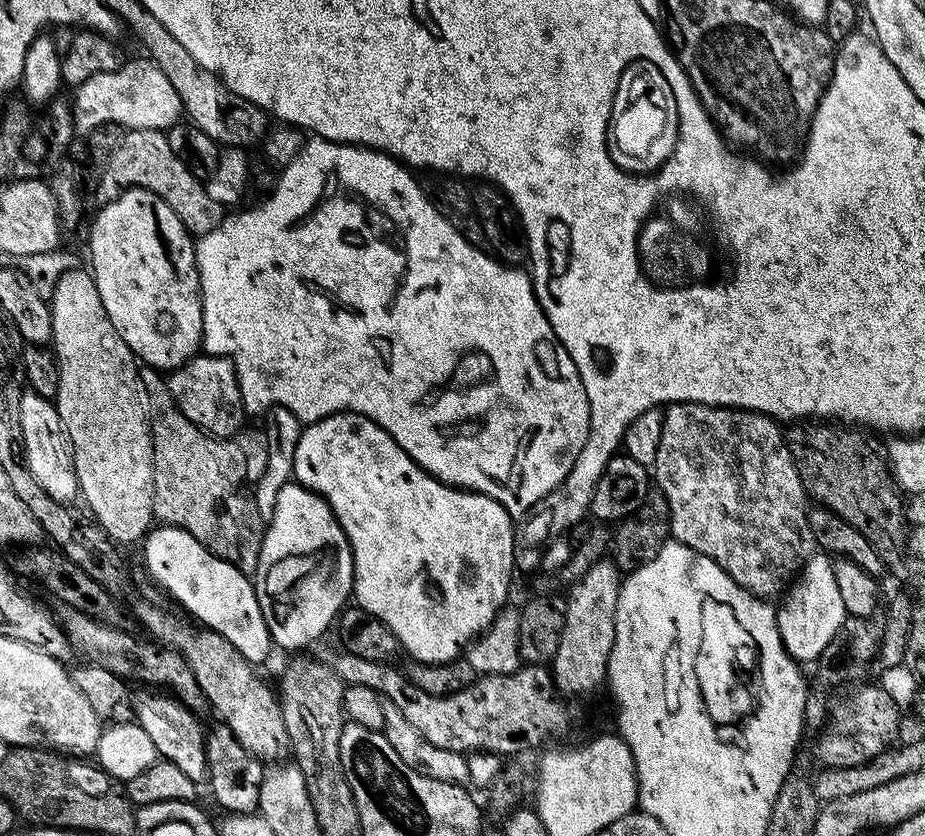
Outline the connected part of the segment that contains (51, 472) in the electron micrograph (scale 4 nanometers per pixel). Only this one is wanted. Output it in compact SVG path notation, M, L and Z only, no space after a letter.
M26 390L20 399L20 417L24 439L24 460L30 466L30 474L38 478L42 490L46 490L50 498L63 504L75 501L80 487L74 470L72 443L68 441L62 418L56 413L55 403L33 390Z

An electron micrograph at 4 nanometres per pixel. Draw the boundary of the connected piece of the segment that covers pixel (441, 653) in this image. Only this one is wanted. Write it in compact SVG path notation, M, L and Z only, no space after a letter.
M335 412L332 416L315 420L301 431L298 438L297 450L294 451L293 477L295 483L303 484L305 488L317 492L321 498L328 501L332 513L336 515L336 521L346 534L348 545L352 547L355 603L382 622L386 622L386 626L394 630L401 649L405 653L409 652L412 660L420 660L423 664L441 664L447 660L457 659L480 633L492 625L497 612L509 603L508 587L512 584L512 572L514 573L516 568L514 562L516 533L513 517L509 516L508 511L494 498L484 496L481 492L469 492L451 484L443 484L429 472L425 472L412 461L406 450L402 450L402 446L398 446L398 442L394 442L392 435L381 424L375 424L370 418L359 416L356 412Z

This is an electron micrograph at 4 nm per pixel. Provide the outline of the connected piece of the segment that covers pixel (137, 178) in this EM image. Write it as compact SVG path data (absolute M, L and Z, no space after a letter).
M134 128L125 131L116 149L110 154L110 162L100 175L100 181L94 193L97 205L103 206L120 197L121 192L130 188L147 188L178 214L178 218L193 237L205 236L223 222L226 215L225 205L210 198L205 188L205 181L200 180L170 150L167 135L158 128Z

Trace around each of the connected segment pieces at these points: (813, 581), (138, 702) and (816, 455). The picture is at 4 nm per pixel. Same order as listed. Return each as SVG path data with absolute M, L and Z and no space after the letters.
M814 554L809 558L787 589L783 597L784 605L779 605L776 613L776 625L780 630L784 649L797 662L819 661L826 646L830 646L834 634L838 634L846 618L838 591L838 582L834 579L832 561L833 557L827 554Z
M144 690L148 692L137 691L132 698L132 714L135 723L142 726L142 730L146 730L146 734L154 742L156 754L159 759L174 762L174 766L178 766L178 770L182 770L182 774L187 774L191 780L204 782L208 779L208 759L206 758L206 735L205 725L200 725L200 720L193 709L187 708L182 701L173 698L171 695L165 694L160 690Z
M792 422L784 432L790 458L798 470L805 493L819 507L829 508L850 522L872 548L880 548L888 560L896 560L896 548L906 542L904 500L887 455L860 430L836 422Z

